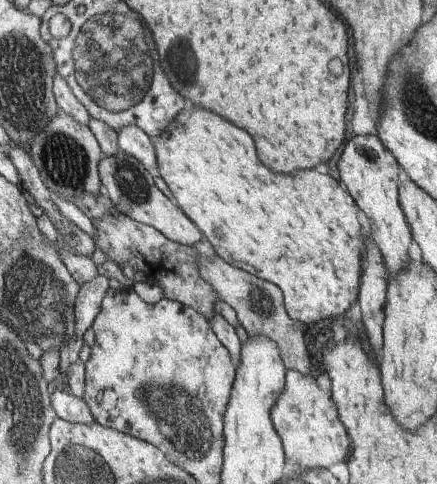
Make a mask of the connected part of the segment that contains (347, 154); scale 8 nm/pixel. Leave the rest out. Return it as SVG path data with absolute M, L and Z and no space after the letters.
M372 133L354 135L346 142L337 167L346 189L368 217L370 240L378 246L387 268L394 275L409 260L407 248L412 236L409 236L410 226L407 226L408 221L397 202L397 168L400 166L397 166L398 161L393 157Z

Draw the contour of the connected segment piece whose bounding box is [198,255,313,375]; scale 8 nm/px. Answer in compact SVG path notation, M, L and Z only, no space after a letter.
M214 256L213 259L200 257L198 269L201 276L213 285L219 298L229 304L248 336L265 335L271 337L281 348L283 360L287 370L293 369L307 375L313 374L313 362L307 348L307 332L303 332L301 321L293 320L290 312L286 309L284 292L271 281L255 276L255 273L232 265L221 256Z

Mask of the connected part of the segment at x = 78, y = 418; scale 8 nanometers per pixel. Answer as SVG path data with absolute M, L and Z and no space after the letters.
M56 388L51 393L51 408L55 416L69 422L91 424L96 420L84 398L63 389Z

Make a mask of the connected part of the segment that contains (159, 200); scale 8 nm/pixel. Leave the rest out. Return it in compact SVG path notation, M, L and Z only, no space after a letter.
M121 150L113 156L104 154L100 164L102 184L106 187L114 206L121 214L129 215L146 225L158 228L167 238L182 245L197 244L204 236L202 230L187 216L187 213L159 188L153 180L153 172L139 162L135 156Z

